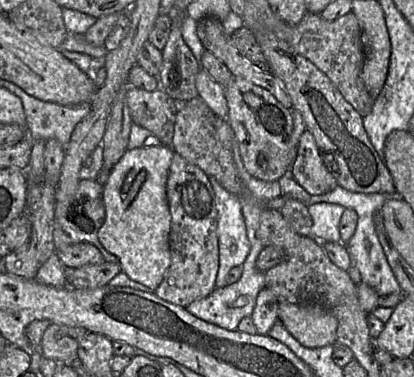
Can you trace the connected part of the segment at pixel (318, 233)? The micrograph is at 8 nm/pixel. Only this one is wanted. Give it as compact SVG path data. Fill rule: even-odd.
M317 202L308 206L313 219L311 236L320 241L341 241L340 219L345 206L334 202Z

